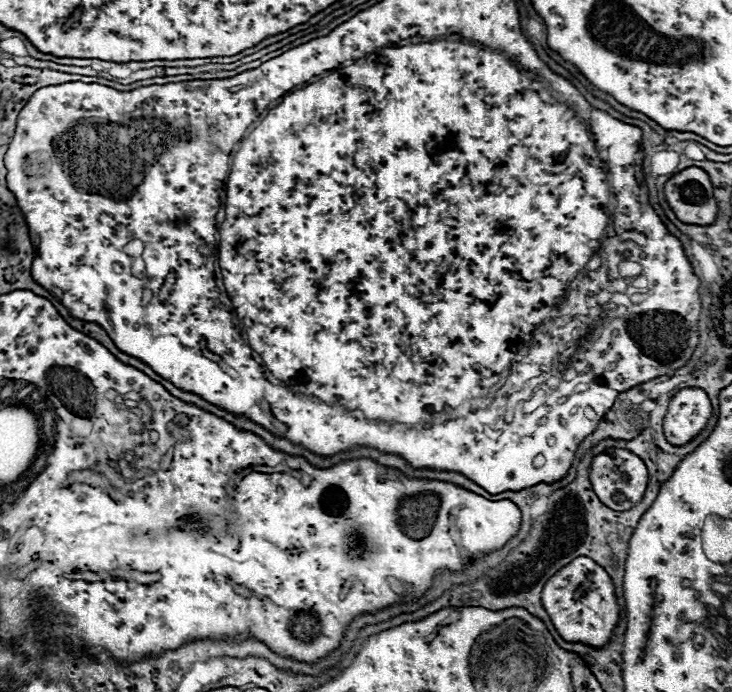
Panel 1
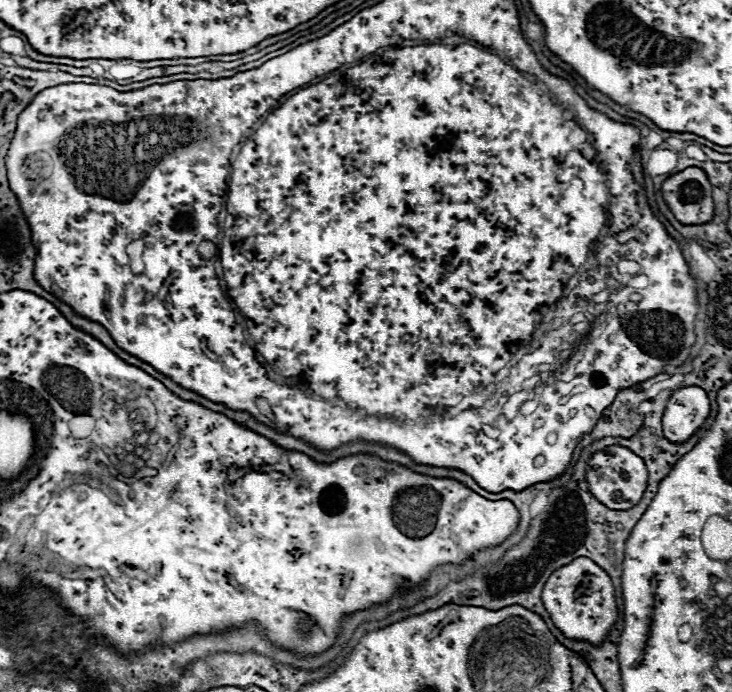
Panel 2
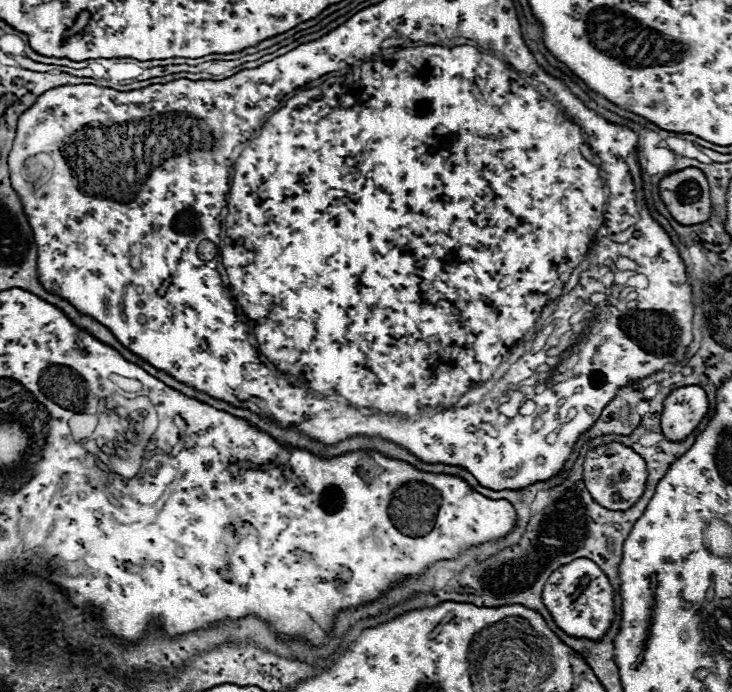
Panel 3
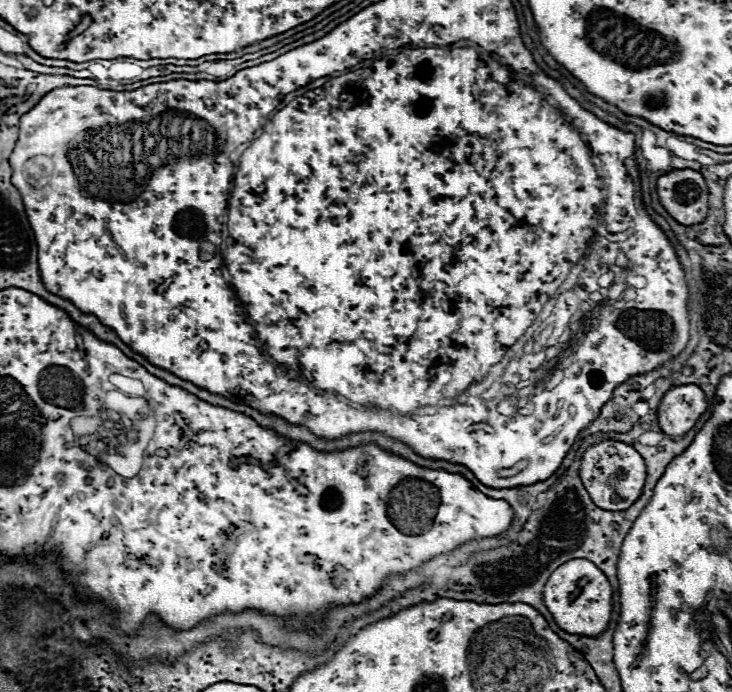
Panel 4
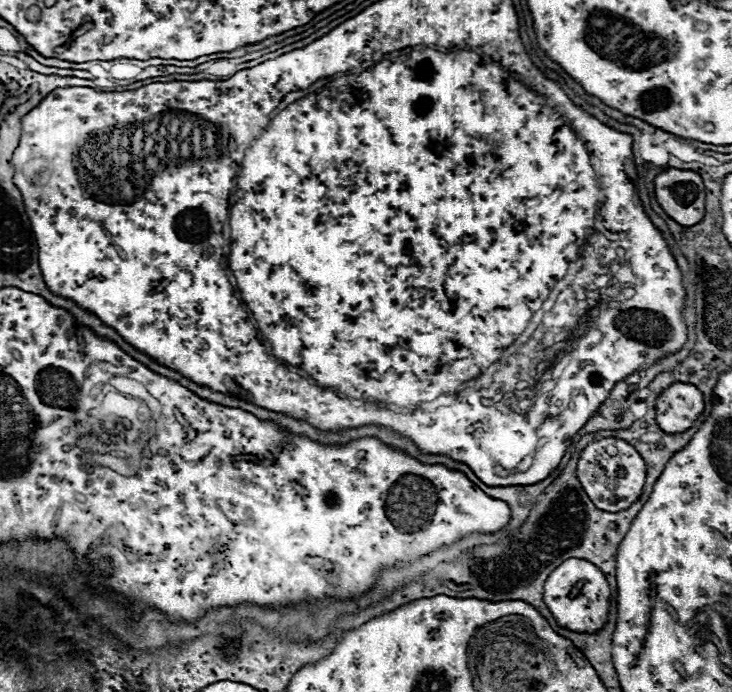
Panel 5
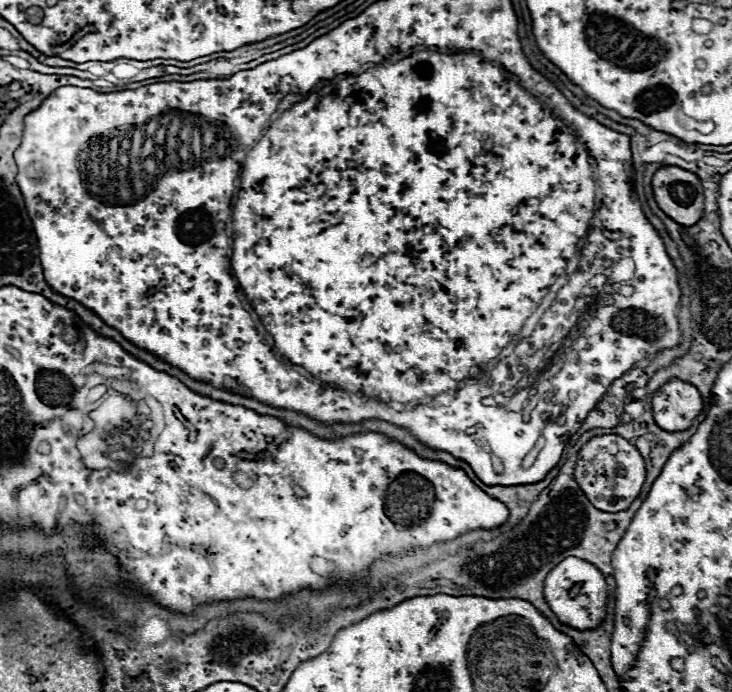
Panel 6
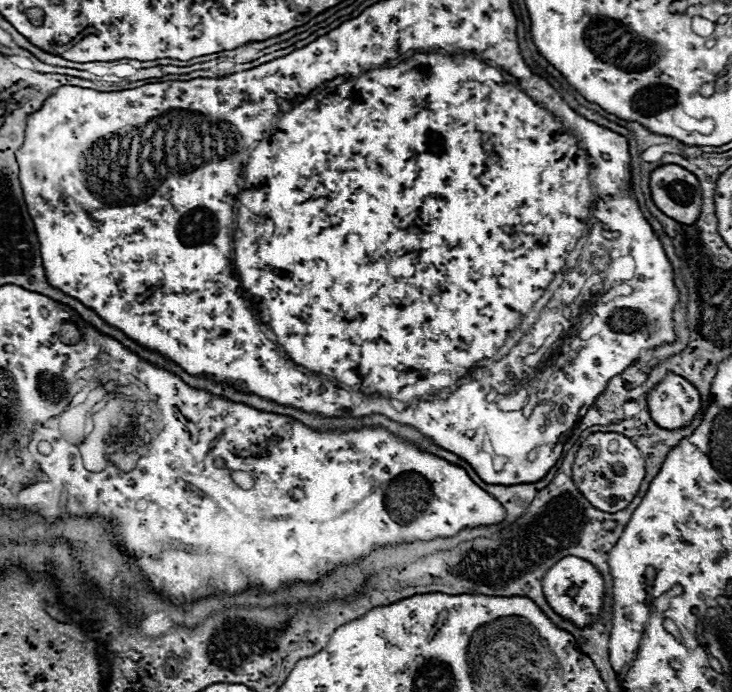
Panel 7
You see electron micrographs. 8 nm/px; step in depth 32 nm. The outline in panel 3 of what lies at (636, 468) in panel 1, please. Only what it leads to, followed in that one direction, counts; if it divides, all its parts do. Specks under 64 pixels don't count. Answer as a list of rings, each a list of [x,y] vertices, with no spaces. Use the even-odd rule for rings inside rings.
[[[610,442],[588,450],[582,466],[582,480],[588,492],[602,508],[608,508],[608,510],[626,510],[634,506],[644,492],[646,476],[648,472],[642,456],[620,442]]]

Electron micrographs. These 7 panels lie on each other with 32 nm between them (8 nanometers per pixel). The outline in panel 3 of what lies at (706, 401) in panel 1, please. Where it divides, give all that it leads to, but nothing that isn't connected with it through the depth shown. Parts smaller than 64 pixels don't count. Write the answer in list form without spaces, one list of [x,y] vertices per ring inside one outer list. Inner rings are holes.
[[[698,386],[674,388],[660,412],[660,426],[666,438],[684,440],[708,412],[706,392]]]

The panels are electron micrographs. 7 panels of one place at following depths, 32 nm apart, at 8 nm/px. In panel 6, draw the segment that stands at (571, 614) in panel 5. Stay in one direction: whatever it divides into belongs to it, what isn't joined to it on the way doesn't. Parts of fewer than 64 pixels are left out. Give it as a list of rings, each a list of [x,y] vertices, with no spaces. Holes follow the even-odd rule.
[[[568,556],[560,564],[556,564],[546,580],[544,580],[544,598],[552,612],[572,628],[596,628],[604,618],[604,606],[606,606],[606,580],[594,568],[590,562]]]

